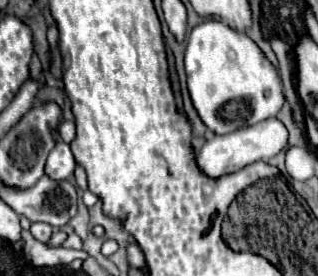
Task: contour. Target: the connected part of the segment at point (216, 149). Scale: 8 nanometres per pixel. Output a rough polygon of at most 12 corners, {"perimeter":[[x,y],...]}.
{"perimeter":[[277,118],[213,136],[195,154],[209,178],[287,148]]}

